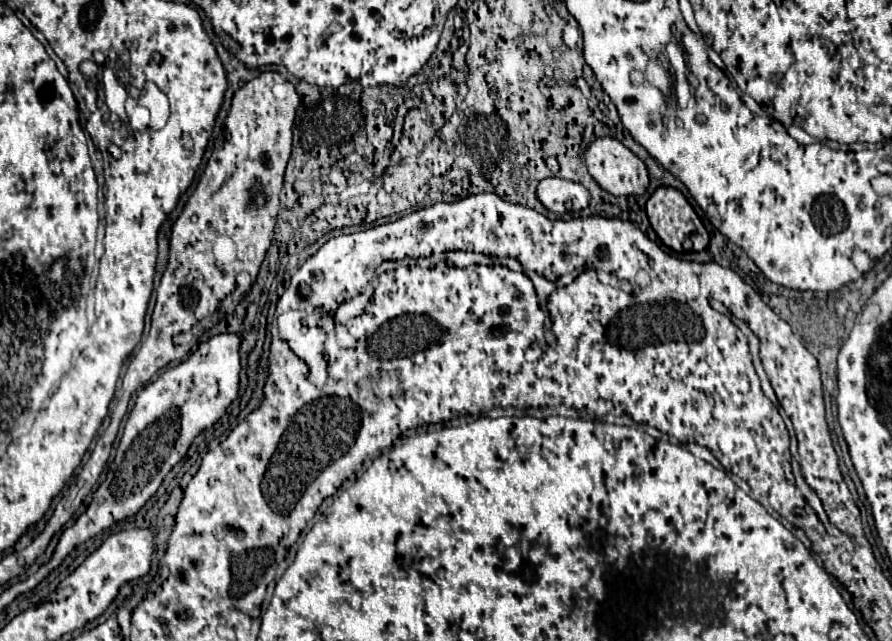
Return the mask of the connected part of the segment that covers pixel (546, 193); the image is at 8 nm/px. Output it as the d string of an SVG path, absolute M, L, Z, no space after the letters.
M555 176L539 182L537 198L543 202L547 210L555 214L565 214L569 210L583 210L589 204L589 192L583 184Z

